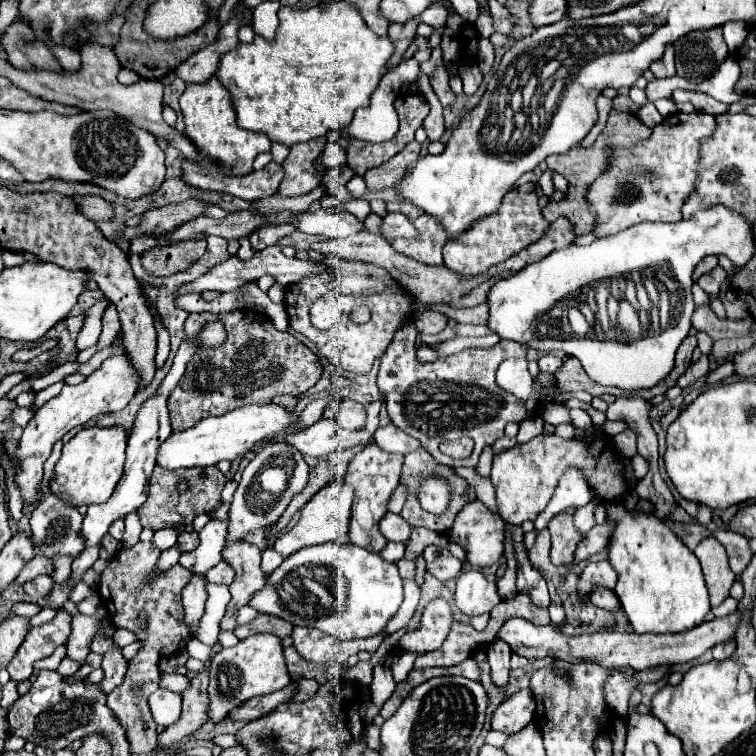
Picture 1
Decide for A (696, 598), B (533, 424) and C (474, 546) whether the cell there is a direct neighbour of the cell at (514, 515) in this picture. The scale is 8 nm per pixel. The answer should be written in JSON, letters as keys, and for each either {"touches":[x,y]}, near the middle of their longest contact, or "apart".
{"A":{"touches":[613,500]},"B":{"touches":[530,439]},"C":{"touches":[502,519]}}

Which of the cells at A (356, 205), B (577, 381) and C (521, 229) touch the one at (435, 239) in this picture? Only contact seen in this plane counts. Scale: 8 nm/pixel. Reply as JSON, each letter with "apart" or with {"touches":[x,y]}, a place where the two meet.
{"A":"apart","B":"apart","C":{"touches":[442,251]}}

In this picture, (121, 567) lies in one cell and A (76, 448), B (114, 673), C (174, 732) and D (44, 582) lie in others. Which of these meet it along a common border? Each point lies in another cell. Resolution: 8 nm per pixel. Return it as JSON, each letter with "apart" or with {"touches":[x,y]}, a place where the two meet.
{"A":"apart","B":{"touches":[122,681]},"C":{"touches":[157,741]},"D":"apart"}

